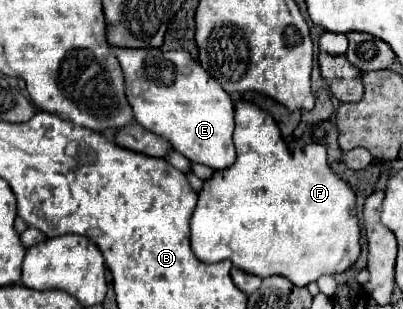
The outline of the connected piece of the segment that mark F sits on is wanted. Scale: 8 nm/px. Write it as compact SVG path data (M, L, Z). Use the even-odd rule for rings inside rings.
M235 100L235 132L233 132L233 142L235 142L235 150L237 150L237 158L229 168L223 170L215 170L211 178L203 180L203 188L197 194L197 206L193 210L191 216L191 250L193 254L201 260L201 262L223 262L223 260L231 260L233 266L245 270L247 274L259 276L259 278L267 278L273 274L281 274L287 276L293 284L297 286L307 286L309 282L315 282L319 276L323 274L335 274L335 272L345 272L349 266L353 266L353 262L357 260L361 246L359 246L359 222L357 222L357 214L355 214L355 194L353 190L337 176L331 172L331 168L327 166L327 156L325 156L325 146L321 144L309 144L303 148L301 154L293 156L287 148L287 144L281 138L279 126L275 126L275 120L269 112L261 110L259 106L245 102L245 100Z

